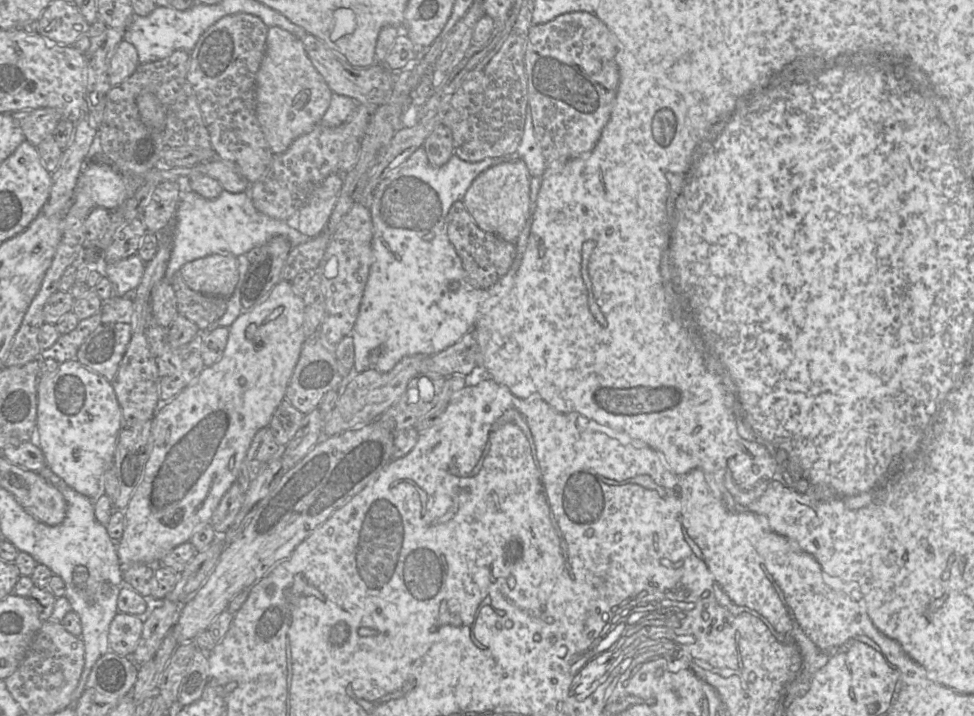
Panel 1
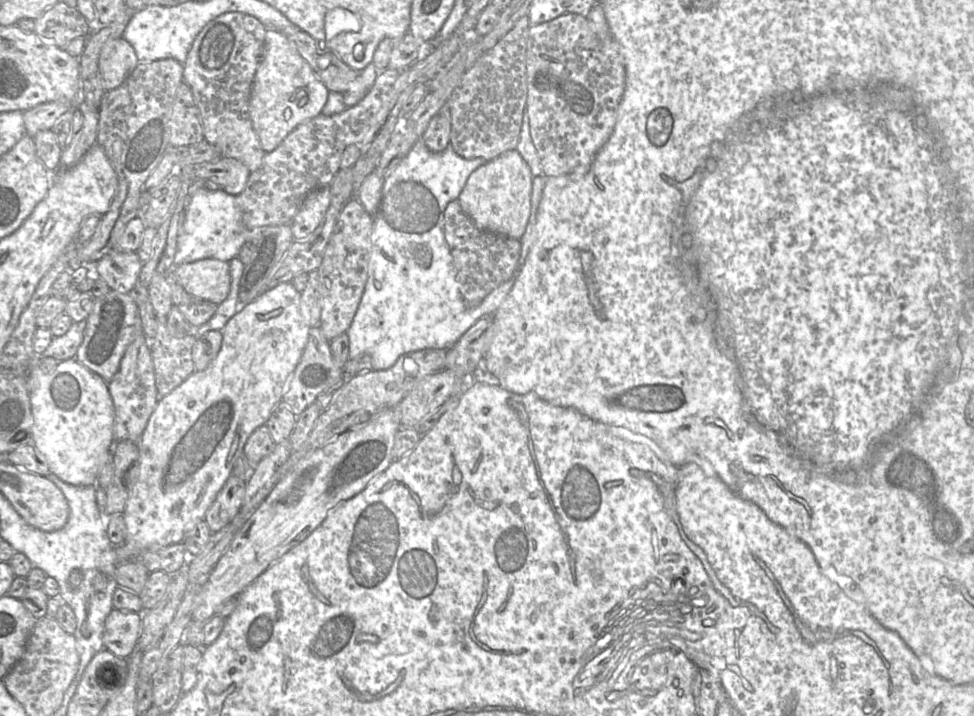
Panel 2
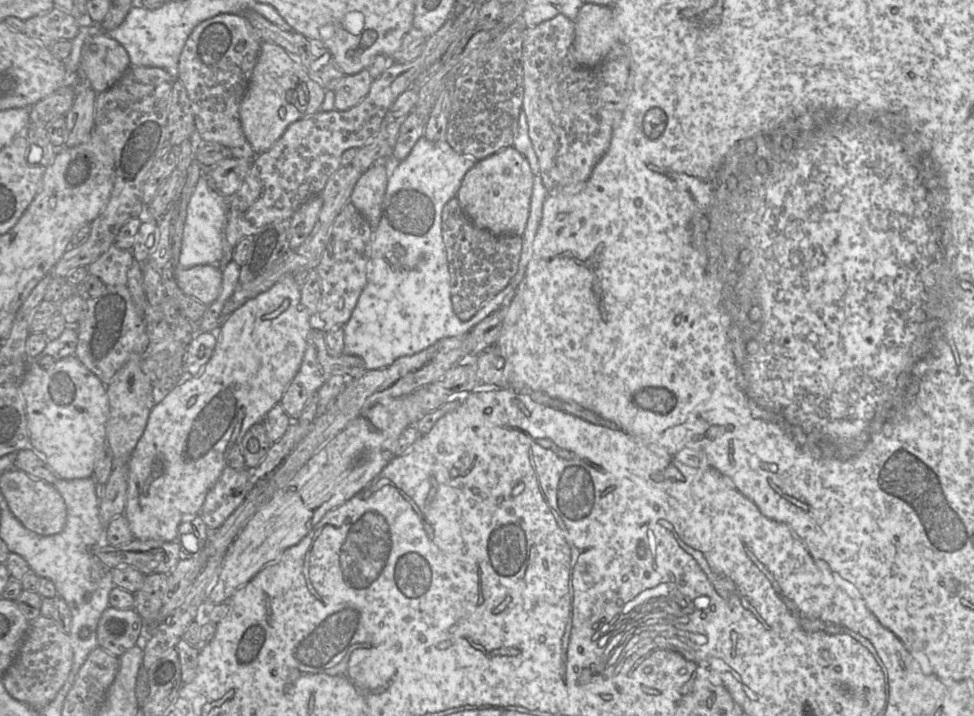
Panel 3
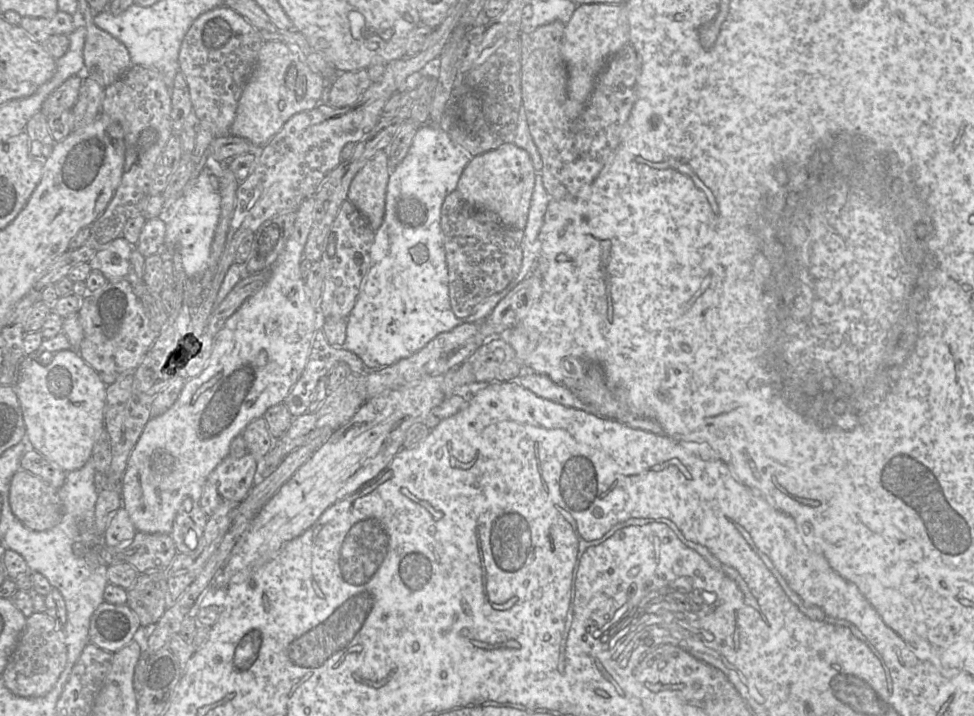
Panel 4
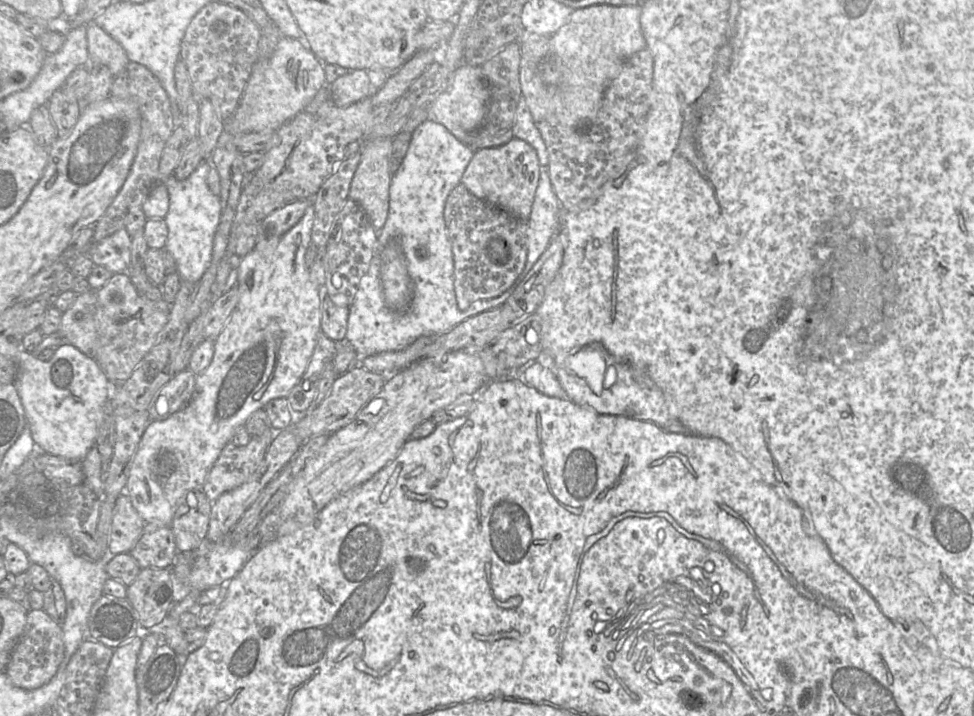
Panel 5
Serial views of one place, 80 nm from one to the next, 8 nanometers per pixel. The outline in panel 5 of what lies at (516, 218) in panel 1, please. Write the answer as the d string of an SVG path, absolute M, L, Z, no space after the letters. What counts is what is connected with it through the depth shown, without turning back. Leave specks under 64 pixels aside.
M513 137L501 146L475 150L460 183L477 198L527 223L539 173L540 164L535 149L526 141Z

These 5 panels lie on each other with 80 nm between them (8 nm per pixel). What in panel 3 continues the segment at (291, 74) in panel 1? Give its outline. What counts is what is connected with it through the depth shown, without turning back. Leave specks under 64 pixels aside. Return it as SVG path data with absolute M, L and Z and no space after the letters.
M263 41L239 109L244 135L256 154L269 150L290 124L317 113L325 91L282 46Z

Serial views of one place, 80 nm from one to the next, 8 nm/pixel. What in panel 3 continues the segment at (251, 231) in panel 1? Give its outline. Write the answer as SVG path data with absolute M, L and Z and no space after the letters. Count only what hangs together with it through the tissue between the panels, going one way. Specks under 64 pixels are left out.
M203 169L187 206L179 266L191 268L197 265L219 264L223 257L223 238L226 236L227 223L228 199L217 189L212 190L208 186Z

